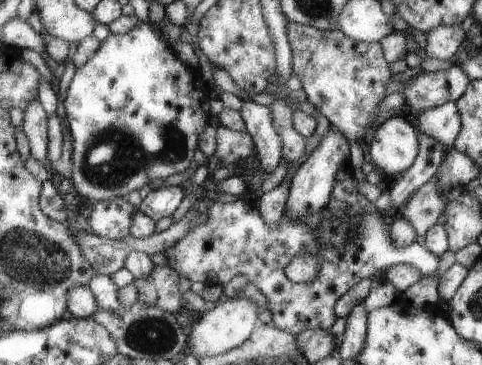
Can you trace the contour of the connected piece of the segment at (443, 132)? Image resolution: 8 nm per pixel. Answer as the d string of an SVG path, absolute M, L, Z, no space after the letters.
M447 102L434 108L423 110L417 117L417 127L445 147L451 146L460 133L461 119L457 103Z

